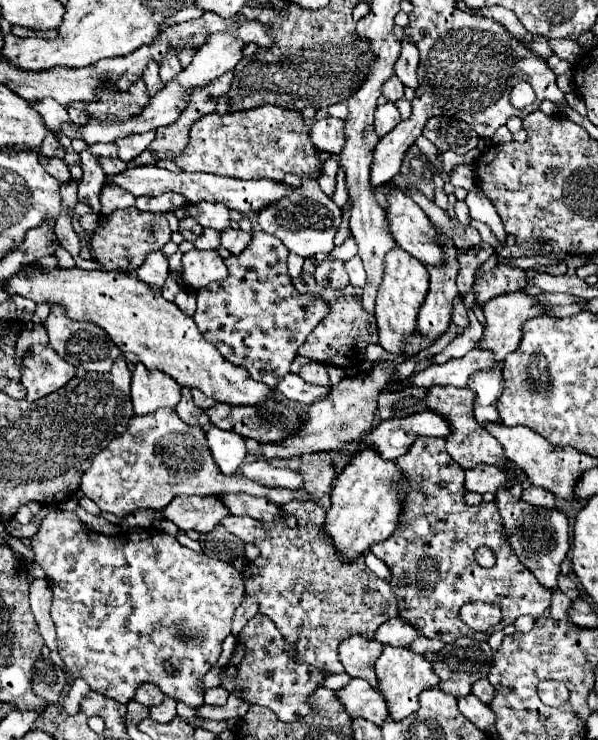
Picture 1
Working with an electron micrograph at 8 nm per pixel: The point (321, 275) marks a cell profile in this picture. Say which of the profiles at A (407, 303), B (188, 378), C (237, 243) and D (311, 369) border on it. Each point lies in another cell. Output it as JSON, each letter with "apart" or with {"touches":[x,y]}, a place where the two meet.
{"A":"apart","B":"apart","C":"apart","D":"apart"}

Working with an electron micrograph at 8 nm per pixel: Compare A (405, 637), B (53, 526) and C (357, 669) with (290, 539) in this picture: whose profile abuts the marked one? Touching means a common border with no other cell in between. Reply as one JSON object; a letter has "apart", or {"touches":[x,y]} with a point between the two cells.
{"A":{"touches":[383,623]},"B":{"touches":[243,582]},"C":{"touches":[346,639]}}

